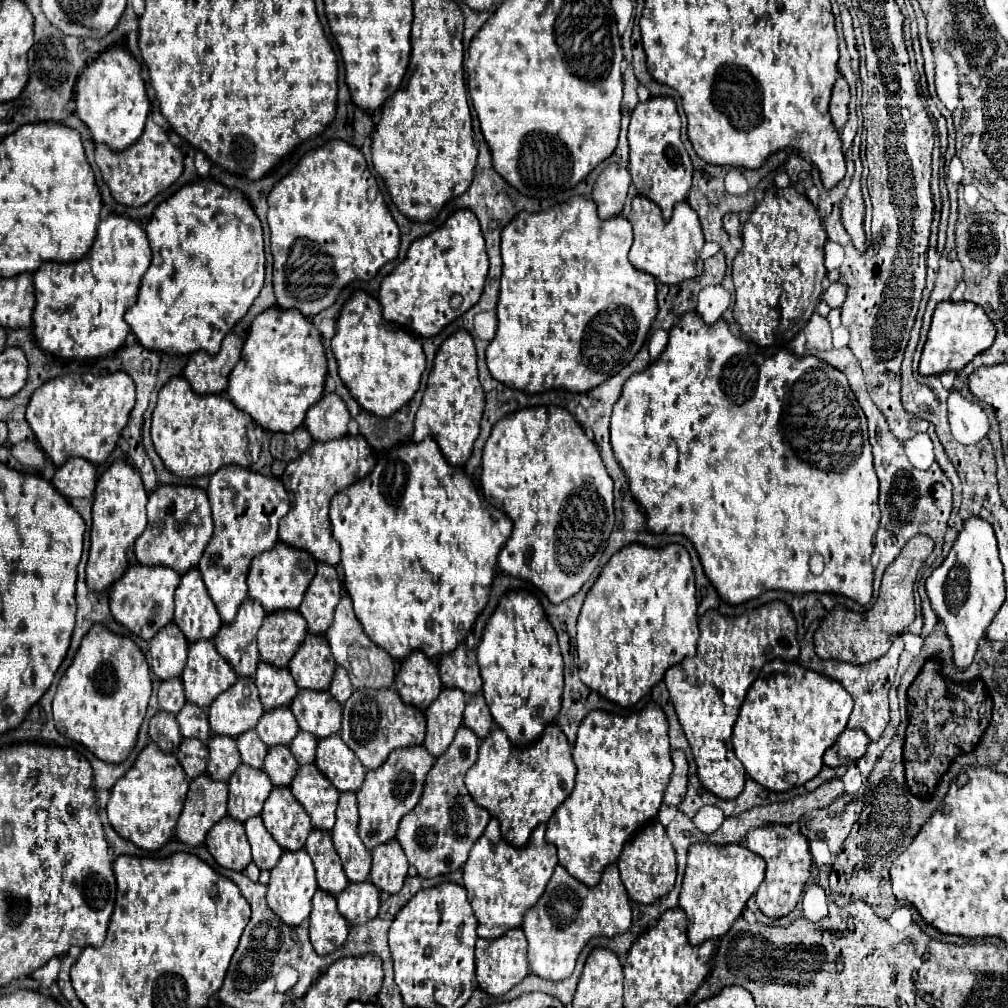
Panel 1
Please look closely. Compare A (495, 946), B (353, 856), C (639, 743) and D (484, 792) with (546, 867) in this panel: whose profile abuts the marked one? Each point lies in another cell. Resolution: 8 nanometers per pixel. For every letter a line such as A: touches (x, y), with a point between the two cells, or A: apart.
A: touches (500, 935)
B: apart
C: touches (551, 843)
D: touches (509, 841)

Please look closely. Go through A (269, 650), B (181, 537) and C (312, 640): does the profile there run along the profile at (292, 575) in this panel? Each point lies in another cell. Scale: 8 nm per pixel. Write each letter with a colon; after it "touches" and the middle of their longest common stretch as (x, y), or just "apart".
A: touches (282, 609)
B: apart
C: apart

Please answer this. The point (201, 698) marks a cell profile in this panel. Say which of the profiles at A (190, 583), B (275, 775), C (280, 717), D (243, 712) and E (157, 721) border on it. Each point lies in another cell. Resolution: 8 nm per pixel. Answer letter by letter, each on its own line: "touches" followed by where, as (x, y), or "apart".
A: touches (199, 640)
B: apart
C: apart
D: touches (223, 692)
E: apart

